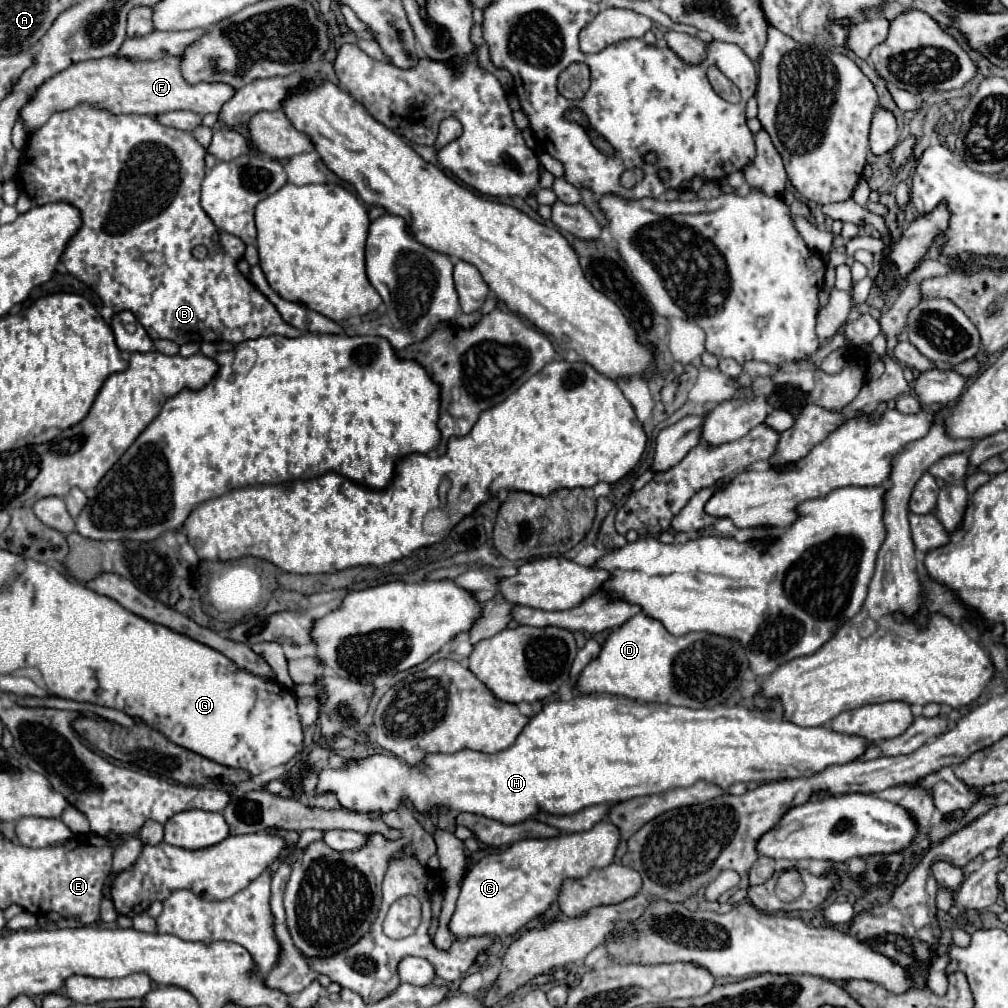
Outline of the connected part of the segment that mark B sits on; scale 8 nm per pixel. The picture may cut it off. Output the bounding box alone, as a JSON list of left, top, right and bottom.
[15,103,301,345]

